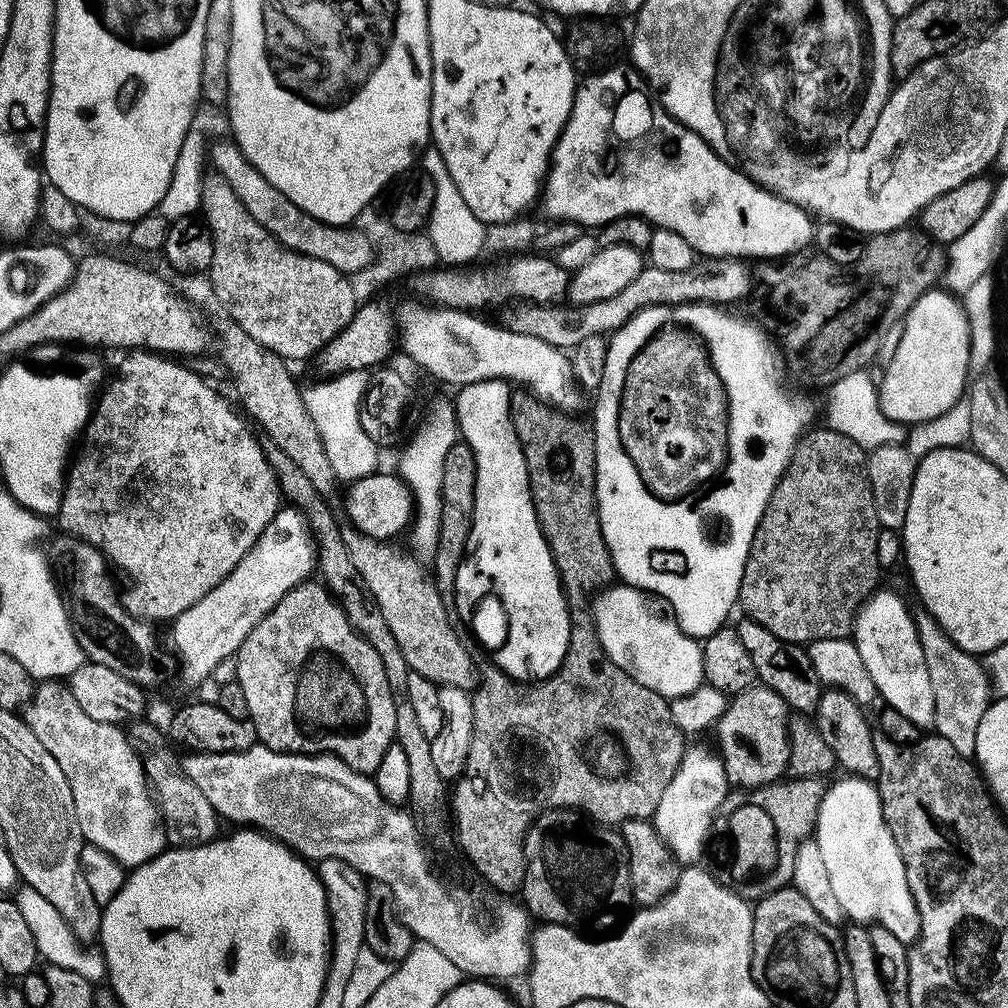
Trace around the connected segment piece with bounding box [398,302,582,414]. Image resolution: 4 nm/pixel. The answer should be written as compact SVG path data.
M417 303L401 312L399 309L398 344L400 348L404 347L405 354L418 367L425 368L434 379L455 386L477 384L483 380L506 380L561 413L575 413L582 392L572 375L572 362L565 349L550 346L544 339L530 334L511 332L499 323L479 320L480 316L471 311Z

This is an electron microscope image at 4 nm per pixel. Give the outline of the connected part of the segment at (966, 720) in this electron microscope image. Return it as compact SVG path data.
M920 610L914 617L930 674L930 683L934 688L935 735L946 738L946 742L950 742L950 746L954 746L958 754L975 757L978 722L982 722L982 714L986 714L994 699L994 685L988 675L988 669L973 653L959 648L929 612Z

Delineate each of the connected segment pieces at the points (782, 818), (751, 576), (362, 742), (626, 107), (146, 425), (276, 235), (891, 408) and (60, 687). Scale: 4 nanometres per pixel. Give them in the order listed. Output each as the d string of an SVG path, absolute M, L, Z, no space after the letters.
M798 776L795 778L781 778L775 784L767 784L761 788L750 788L747 790L729 791L727 798L722 802L722 806L716 809L716 817L712 820L712 830L718 830L718 818L726 810L732 810L734 806L742 804L742 800L752 800L760 804L762 812L770 816L770 820L778 826L778 838L772 842L774 844L774 858L782 860L780 866L776 868L774 876L768 880L772 886L772 892L779 888L787 888L792 883L794 874L794 854L797 846L813 835L816 826L816 815L820 809L820 803L826 791L826 784L818 776Z
M827 426L815 428L805 431L804 435L800 437L792 455L792 461L786 466L782 478L774 486L774 490L766 502L766 510L758 522L758 530L754 530L754 542L750 542L738 601L739 611L744 611L743 615L747 619L766 626L766 630L770 630L770 634L778 634L778 638L801 646L807 646L822 638L845 639L853 631L853 619L858 609L869 596L876 592L880 584L878 583L880 575L882 575L882 569L878 562L878 534L882 529L878 522L878 514L874 514L874 498L870 490L866 451L862 446L858 446L858 443L853 439L836 433L832 428Z
M305 582L296 588L291 588L284 595L280 604L274 606L274 610L270 610L266 614L266 618L262 618L262 622L258 622L258 626L254 626L252 633L244 639L242 646L236 651L234 680L240 685L242 694L246 694L248 715L256 731L256 739L263 747L275 752L295 752L301 756L319 756L321 754L336 756L342 762L346 762L346 766L350 766L355 772L375 774L378 770L378 762L382 762L382 754L386 754L386 750L396 738L396 697L392 695L390 686L386 682L386 670L382 670L382 658L378 658L378 650L374 650L374 646L370 646L370 642L366 642L366 638L362 638L354 631L342 606L332 597L331 592L324 587L323 583L312 583Z
M620 67L585 75L577 83L568 121L552 148L548 175L542 185L542 204L544 200L544 212L549 221L569 220L577 226L603 226L623 216L641 216L655 227L682 234L682 238L686 238L694 251L704 258L788 258L813 243L814 220L805 209L783 196L767 192L745 173L726 163L697 132L690 131L660 107L635 67Z
M132 350L125 356L128 357L121 362L116 377L113 380L111 377L99 393L88 417L88 423L84 426L82 439L66 472L64 497L60 503L58 521L60 520L62 531L69 532L77 541L94 546L117 573L120 571L132 583L122 592L123 606L131 616L145 622L171 622L186 610L190 610L190 606L194 606L198 598L206 598L206 594L214 590L214 586L218 586L218 582L222 582L222 578L226 578L230 570L238 566L238 562L242 562L242 558L252 549L254 542L258 542L262 530L266 530L274 514L282 507L280 483L276 480L276 471L268 461L265 445L260 445L261 437L250 427L245 413L233 401L232 405L222 393L215 392L198 373L191 372L184 365L187 363L147 350Z
M225 138L211 145L210 164L215 175L220 176L238 194L242 206L250 210L250 214L278 242L282 242L290 250L306 254L310 258L318 258L322 262L330 262L340 272L351 274L360 271L372 263L374 259L374 244L367 240L353 226L337 226L327 224L310 214L306 214L286 194L282 194L266 178L262 178L259 170L250 163L246 154L231 139Z
M929 290L922 293L902 323L904 329L902 338L898 338L898 350L894 350L894 358L886 361L885 378L878 387L880 411L896 424L913 426L938 418L965 395L970 384L971 326L968 324L963 303L948 290Z
M60 682L41 683L32 696L32 701L23 709L22 718L28 723L30 730L34 730L38 742L42 742L42 746L46 746L50 754L54 754L54 762L62 766L62 774L66 774L70 790L74 794L78 826L87 843L98 846L98 850L104 850L128 870L145 864L147 860L153 860L165 851L166 837L160 810L154 803L141 757L136 757L136 752L132 749L133 741L121 727L90 718L78 706L71 690Z

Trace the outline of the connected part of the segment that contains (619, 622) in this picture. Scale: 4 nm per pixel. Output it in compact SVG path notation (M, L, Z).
M620 582L615 586L609 586L595 597L590 611L592 619L596 621L596 636L602 642L606 654L622 670L630 674L642 686L654 690L666 697L685 696L704 683L704 667L702 666L702 644L695 636L686 635L675 619L667 615L659 616L648 609L645 593L638 588L630 588Z

